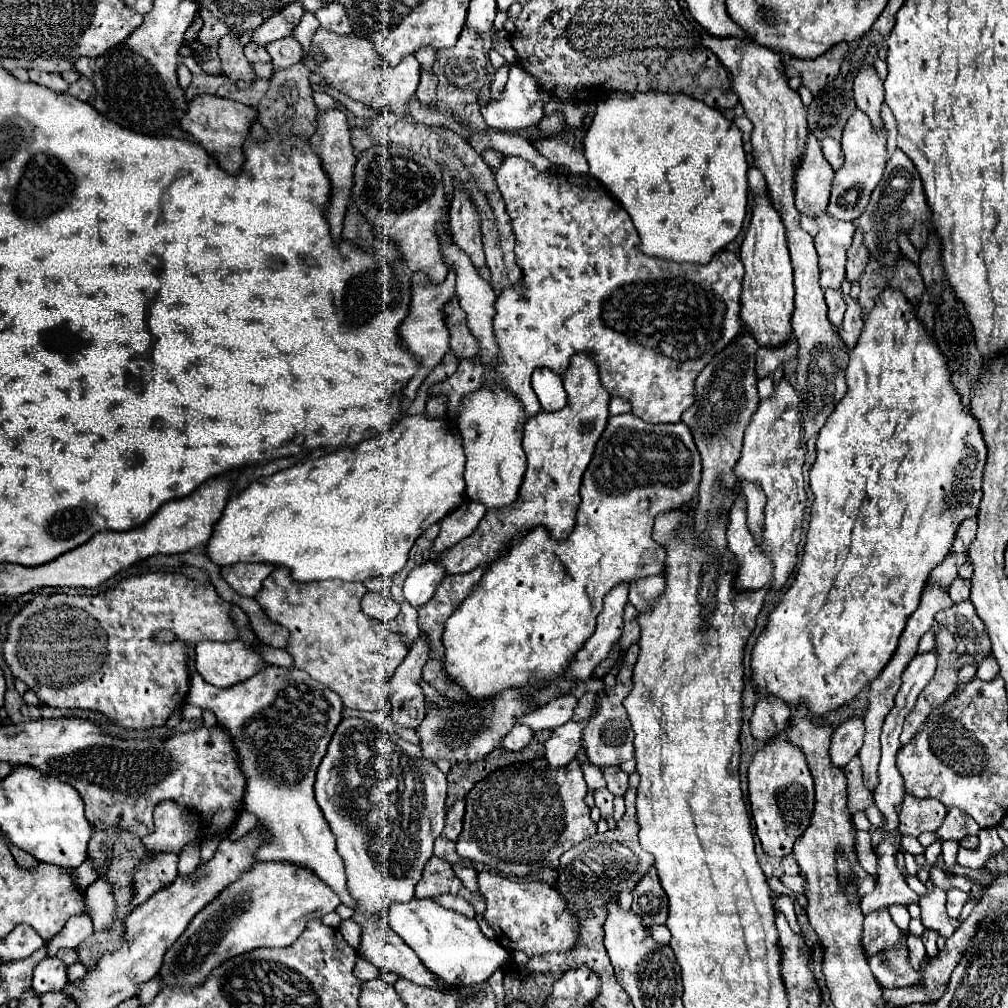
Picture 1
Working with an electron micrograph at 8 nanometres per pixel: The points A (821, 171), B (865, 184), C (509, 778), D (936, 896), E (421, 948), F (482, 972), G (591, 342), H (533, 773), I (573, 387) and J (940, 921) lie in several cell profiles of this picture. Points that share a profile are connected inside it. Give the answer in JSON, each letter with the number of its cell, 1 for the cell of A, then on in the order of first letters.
{"A":1,"B":2,"C":3,"D":4,"E":5,"F":5,"G":6,"H":3,"I":7,"J":4}

